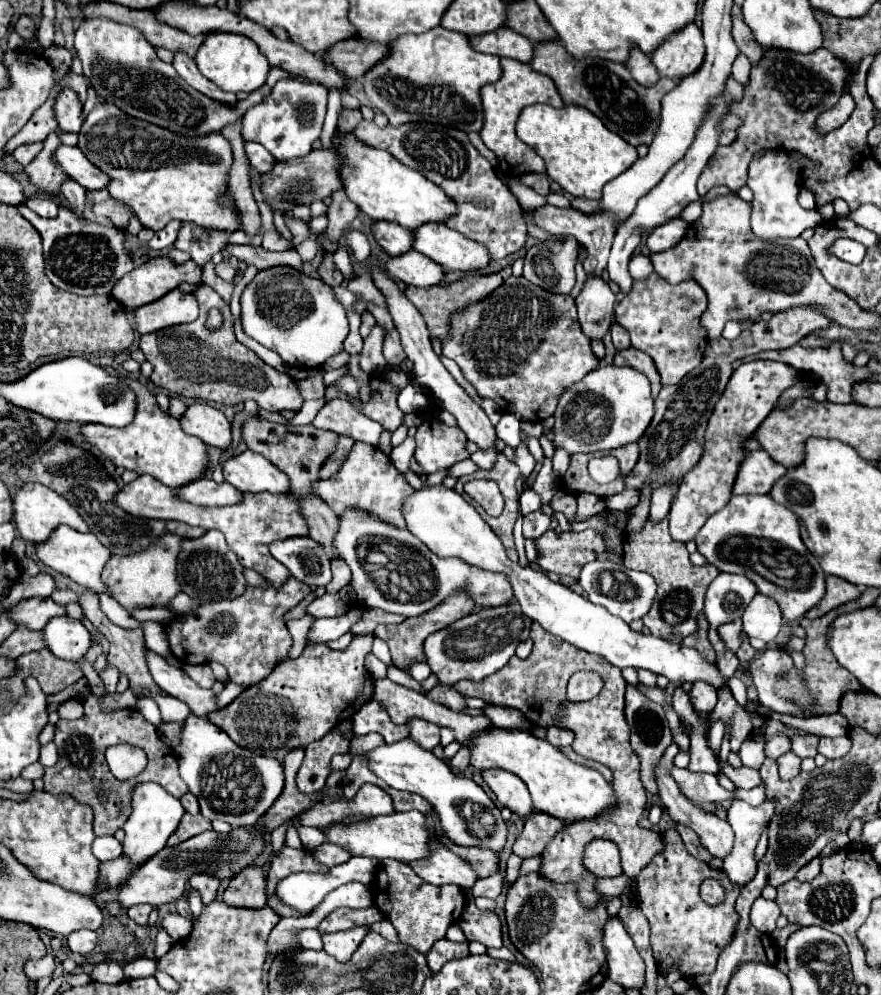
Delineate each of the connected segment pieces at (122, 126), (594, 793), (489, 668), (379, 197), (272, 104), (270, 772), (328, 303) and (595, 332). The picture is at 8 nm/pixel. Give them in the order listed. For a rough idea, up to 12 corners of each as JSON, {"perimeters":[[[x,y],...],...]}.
{"perimeters":[[[96,103],[80,151],[156,233],[242,229],[220,133],[186,139]],[[492,729],[468,749],[476,771],[506,769],[534,809],[564,823],[618,803],[596,769],[530,733]],[[516,601],[424,643],[440,685],[482,681],[528,639]],[[334,135],[344,189],[374,221],[446,223],[456,203],[388,151]],[[280,79],[242,119],[276,161],[308,155],[328,89]],[[206,717],[174,755],[200,813],[256,825],[284,765],[238,747]],[[290,267],[242,293],[242,327],[292,367],[348,337],[330,285]],[[588,277],[576,299],[588,339],[604,339],[616,295],[602,277]]]}

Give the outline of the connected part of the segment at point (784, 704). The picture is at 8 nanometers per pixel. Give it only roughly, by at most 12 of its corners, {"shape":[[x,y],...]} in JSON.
{"shape":[[764,649],[746,671],[760,701],[780,713],[806,715],[774,695],[778,675],[792,669],[788,653]]}

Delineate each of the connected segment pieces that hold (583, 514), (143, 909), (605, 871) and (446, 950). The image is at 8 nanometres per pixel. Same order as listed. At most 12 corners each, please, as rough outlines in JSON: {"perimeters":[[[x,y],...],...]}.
{"perimeters":[[[578,495],[574,521],[586,521],[606,509],[596,495]],[[132,905],[128,917],[138,925],[146,925],[150,905]],[[594,839],[584,849],[584,867],[596,877],[622,873],[618,847]],[[440,939],[426,953],[436,973],[452,959],[470,955],[468,943]]]}

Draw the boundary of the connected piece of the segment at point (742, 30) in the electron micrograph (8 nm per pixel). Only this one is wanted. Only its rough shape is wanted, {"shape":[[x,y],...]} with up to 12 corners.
{"shape":[[732,7],[732,37],[751,64],[763,49],[754,41],[742,19],[742,9]]}

